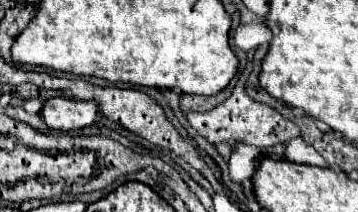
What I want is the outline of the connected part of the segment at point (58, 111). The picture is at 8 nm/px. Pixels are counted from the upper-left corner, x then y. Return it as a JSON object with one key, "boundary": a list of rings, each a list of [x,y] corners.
{"boundary":[[[51,98],[41,110],[41,116],[49,128],[65,132],[91,126],[97,120],[97,114],[99,104],[95,100],[71,100],[71,98]]]}

